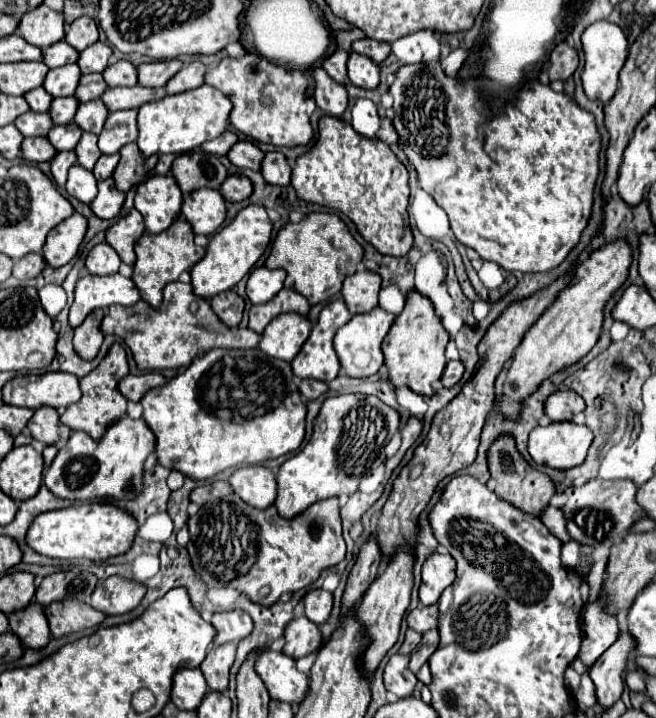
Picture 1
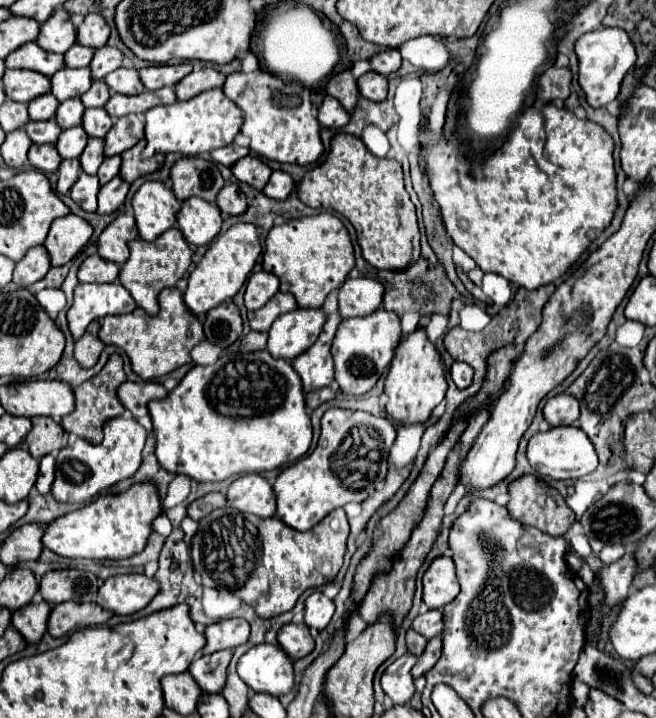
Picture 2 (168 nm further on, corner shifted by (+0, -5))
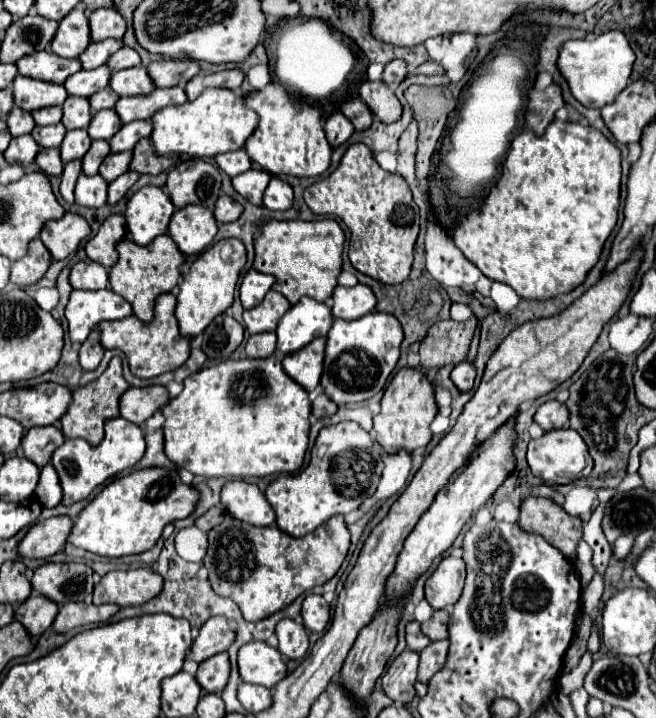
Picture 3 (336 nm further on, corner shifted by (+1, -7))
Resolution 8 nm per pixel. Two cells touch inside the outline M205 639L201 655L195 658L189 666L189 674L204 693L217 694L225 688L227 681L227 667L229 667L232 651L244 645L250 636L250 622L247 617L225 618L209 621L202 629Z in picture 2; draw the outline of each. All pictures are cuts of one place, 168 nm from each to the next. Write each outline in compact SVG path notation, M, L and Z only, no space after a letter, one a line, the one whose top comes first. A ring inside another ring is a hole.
M247 617L225 618L209 621L202 629L205 639L201 654L209 655L217 651L244 645L250 636L250 622Z
M225 649L211 653L201 654L189 666L189 674L204 693L217 694L225 688L227 681L227 667L229 667L232 650Z

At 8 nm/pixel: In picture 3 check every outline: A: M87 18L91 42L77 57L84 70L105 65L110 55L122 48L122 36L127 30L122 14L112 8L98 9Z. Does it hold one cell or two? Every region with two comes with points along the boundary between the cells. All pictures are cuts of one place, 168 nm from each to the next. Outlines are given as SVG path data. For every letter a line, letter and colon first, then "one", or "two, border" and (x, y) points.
A: two, border (121, 40), (108, 38), (91, 42)

